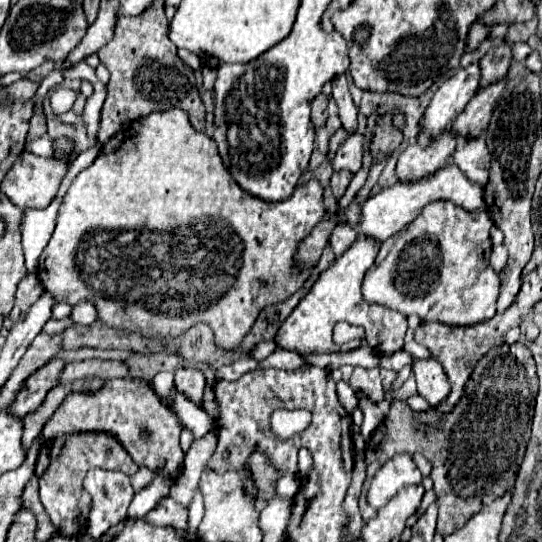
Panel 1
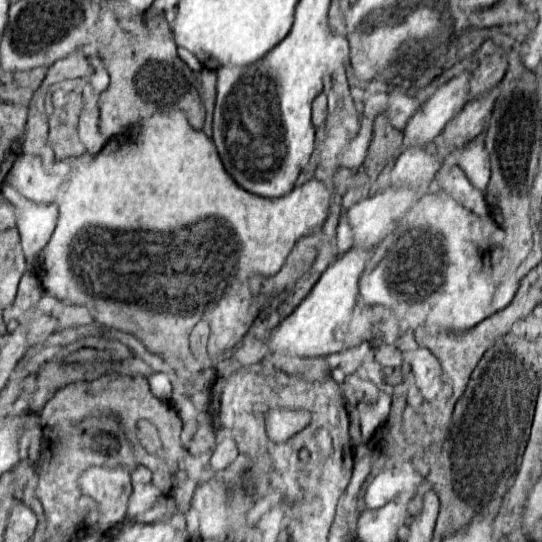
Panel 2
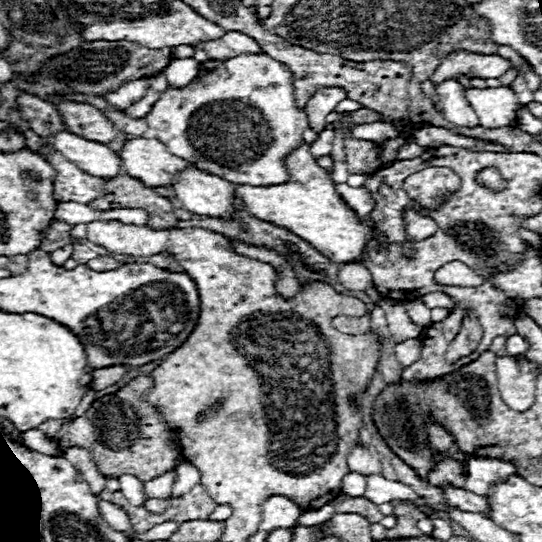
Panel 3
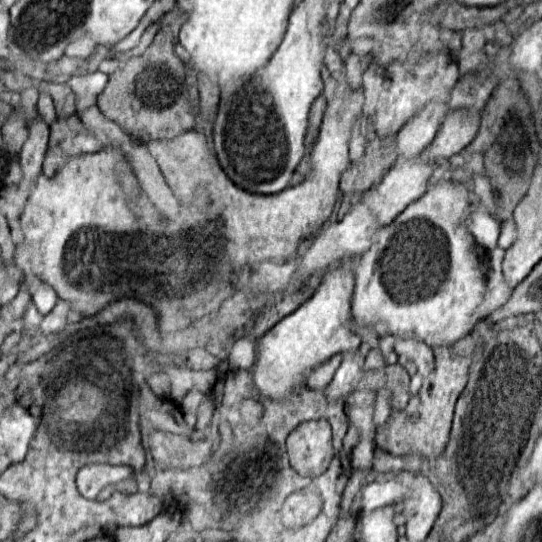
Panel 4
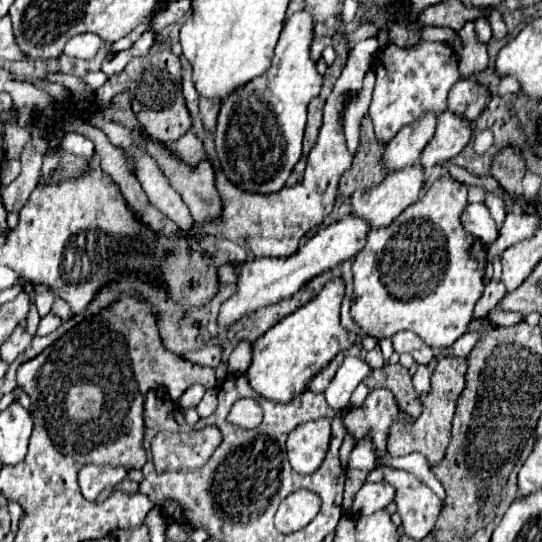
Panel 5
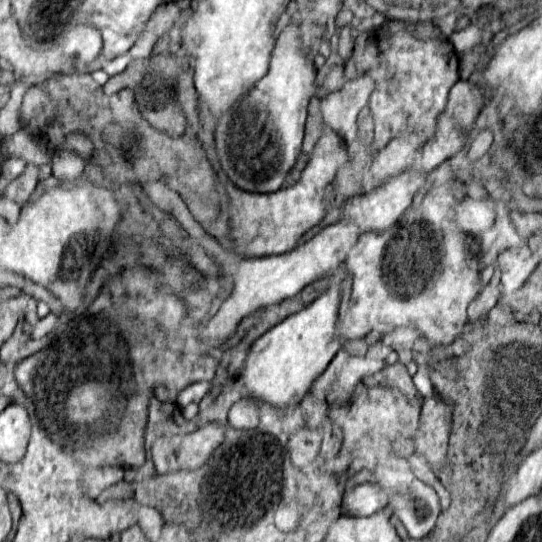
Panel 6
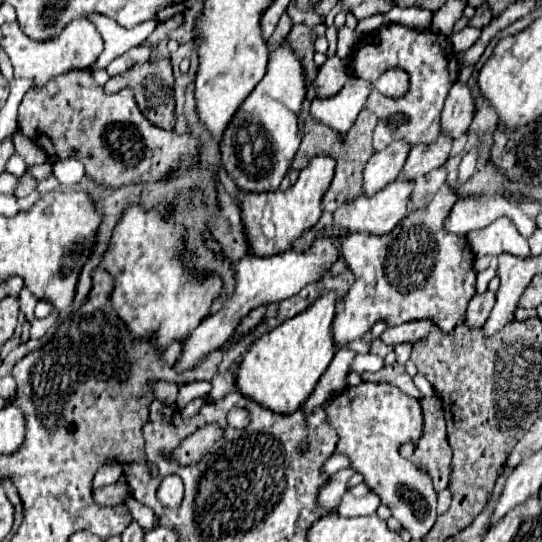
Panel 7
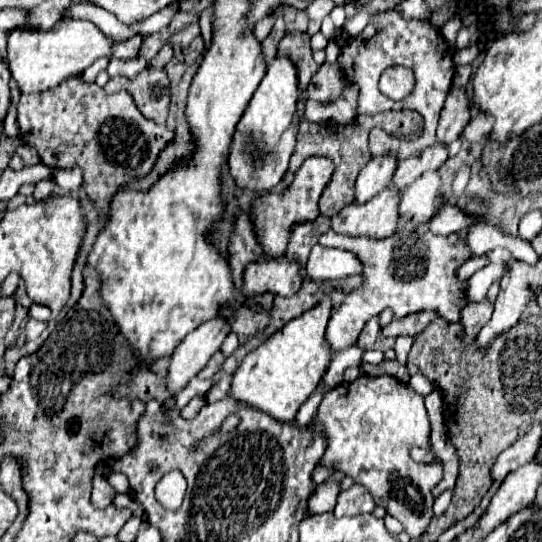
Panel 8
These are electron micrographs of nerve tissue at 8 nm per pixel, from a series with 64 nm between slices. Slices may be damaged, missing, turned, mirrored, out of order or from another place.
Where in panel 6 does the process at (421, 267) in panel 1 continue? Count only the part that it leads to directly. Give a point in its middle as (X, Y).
(422, 274)

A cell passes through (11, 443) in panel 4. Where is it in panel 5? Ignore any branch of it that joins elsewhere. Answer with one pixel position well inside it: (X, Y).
(10, 435)

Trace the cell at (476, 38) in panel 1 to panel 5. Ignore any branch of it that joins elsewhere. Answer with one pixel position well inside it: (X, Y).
(429, 33)

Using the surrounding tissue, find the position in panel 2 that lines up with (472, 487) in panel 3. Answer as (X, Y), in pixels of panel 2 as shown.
(13, 414)

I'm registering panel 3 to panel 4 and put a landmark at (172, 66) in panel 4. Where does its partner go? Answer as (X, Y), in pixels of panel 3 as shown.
(96, 416)

